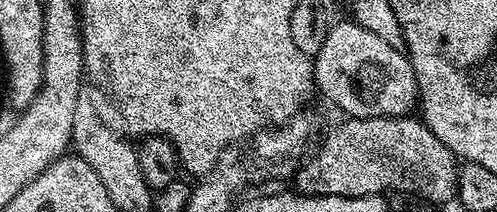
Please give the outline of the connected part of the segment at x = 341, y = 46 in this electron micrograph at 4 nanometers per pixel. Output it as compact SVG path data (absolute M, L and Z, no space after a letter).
M345 19L329 24L328 34L322 42L322 49L313 60L312 70L316 76L316 89L332 105L337 105L348 117L407 117L417 108L420 88L414 79L414 69L408 62L407 52L390 47L366 31L357 21Z

